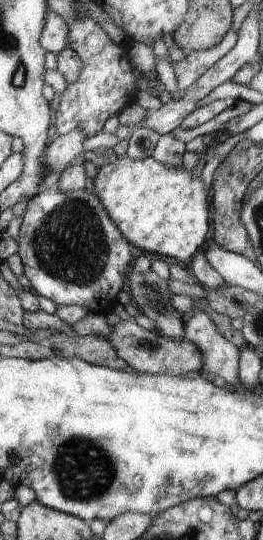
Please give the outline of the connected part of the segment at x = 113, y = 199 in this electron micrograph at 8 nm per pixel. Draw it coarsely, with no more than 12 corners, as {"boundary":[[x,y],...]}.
{"boundary":[[152,157],[93,193],[138,250],[184,264],[209,230],[201,180]]}

